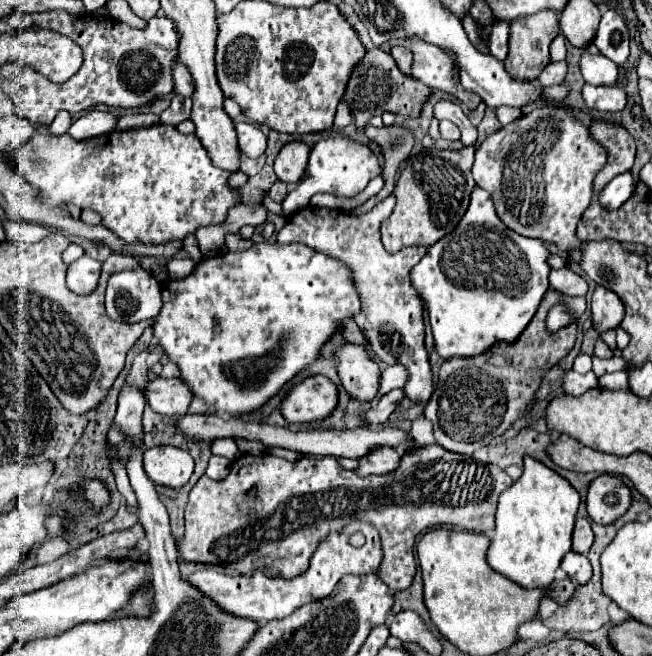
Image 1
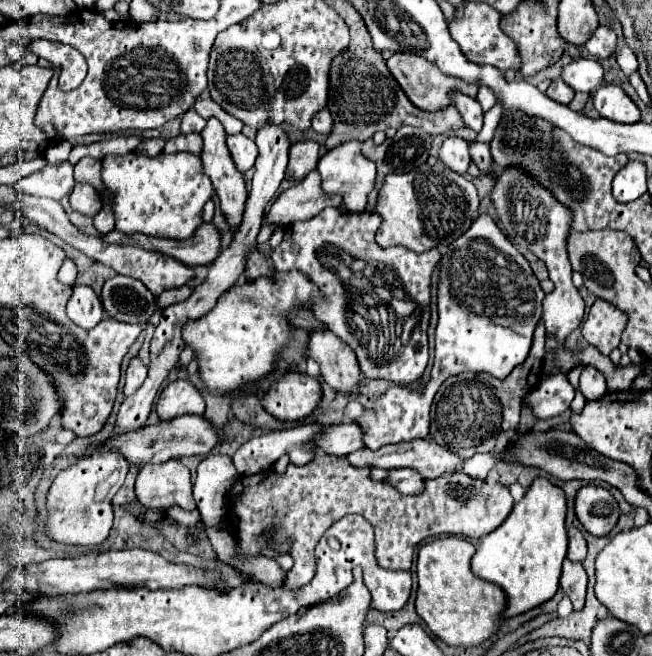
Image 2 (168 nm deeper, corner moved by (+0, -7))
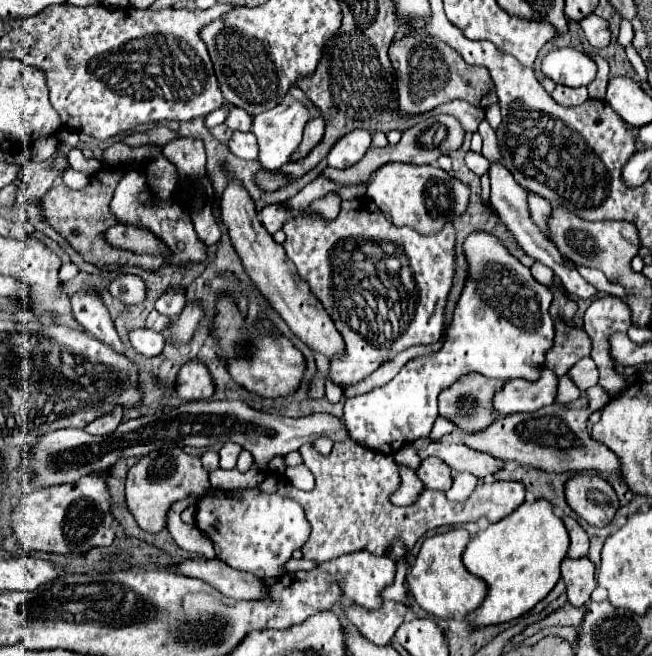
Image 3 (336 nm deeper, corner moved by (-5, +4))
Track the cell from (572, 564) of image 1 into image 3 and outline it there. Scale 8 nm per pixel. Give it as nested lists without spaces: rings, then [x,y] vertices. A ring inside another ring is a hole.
[[[588,558],[562,560],[562,580],[566,582],[568,602],[572,606],[584,608],[590,602],[590,594],[596,588],[594,572],[596,572],[596,566]]]

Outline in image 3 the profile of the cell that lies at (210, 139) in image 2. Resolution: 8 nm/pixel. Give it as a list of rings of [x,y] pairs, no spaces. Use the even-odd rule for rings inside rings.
[[[230,180],[222,194],[220,208],[222,208],[224,226],[230,232],[232,244],[246,268],[246,274],[252,278],[252,282],[256,284],[260,294],[270,302],[270,306],[282,316],[282,320],[288,324],[288,328],[314,352],[320,352],[328,358],[334,354],[342,354],[344,344],[342,344],[342,336],[334,328],[334,322],[322,308],[320,300],[316,300],[310,286],[300,280],[300,276],[298,276],[294,264],[290,262],[290,258],[286,256],[284,248],[272,240],[272,236],[266,232],[266,228],[262,228],[258,214],[254,210],[254,202],[250,200],[246,188],[242,184],[238,184],[236,180]]]

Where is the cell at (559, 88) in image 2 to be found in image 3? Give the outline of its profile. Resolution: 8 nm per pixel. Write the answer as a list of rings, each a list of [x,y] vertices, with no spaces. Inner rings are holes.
[[[556,86],[556,90],[552,92],[552,98],[562,106],[578,106],[578,104],[588,100],[588,90],[586,88],[562,88],[562,86]]]

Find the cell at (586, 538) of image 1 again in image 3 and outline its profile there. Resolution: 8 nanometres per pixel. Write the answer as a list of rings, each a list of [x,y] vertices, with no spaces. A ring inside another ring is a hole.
[[[562,516],[562,522],[568,530],[570,536],[570,548],[568,548],[568,556],[570,558],[584,558],[588,554],[588,534],[582,530],[582,526],[570,518],[570,516]]]

